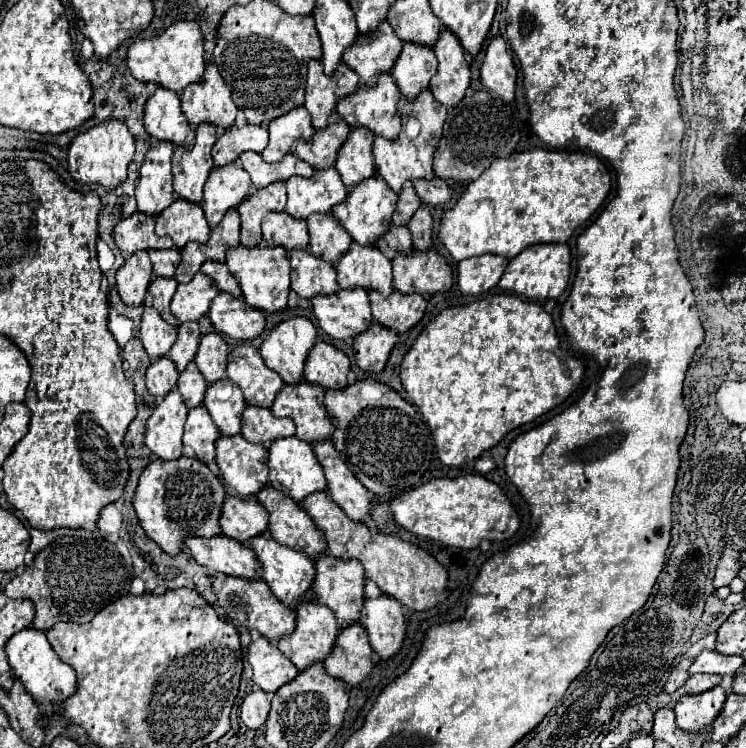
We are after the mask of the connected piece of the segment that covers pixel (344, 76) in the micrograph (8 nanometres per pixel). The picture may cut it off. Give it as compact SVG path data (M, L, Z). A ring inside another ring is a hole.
M313 61L309 65L307 75L307 87L305 87L305 107L311 113L313 127L325 129L327 119L331 113L335 113L337 101L353 95L359 89L359 75L355 71L347 69L347 65L339 65L339 71L335 71L333 77L327 77L323 73L323 65L319 61Z

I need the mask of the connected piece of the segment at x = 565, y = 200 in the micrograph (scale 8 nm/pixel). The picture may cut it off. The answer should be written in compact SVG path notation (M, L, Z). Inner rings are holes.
M529 149L529 151L513 153L507 159L495 159L479 179L467 185L457 205L451 211L447 211L441 221L439 237L449 249L451 257L455 261L461 261L459 289L467 295L485 293L499 283L509 259L519 255L525 247L537 243L565 243L573 235L573 231L597 211L597 207L607 197L609 189L611 189L611 175L605 163L599 157L581 151Z

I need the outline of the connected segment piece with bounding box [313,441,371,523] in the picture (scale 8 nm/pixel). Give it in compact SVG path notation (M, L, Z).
M331 441L313 443L313 451L325 469L329 497L347 513L349 519L363 523L369 513L369 503L371 503L369 491L349 471L349 467L345 465L345 461L341 459L341 455L337 453Z

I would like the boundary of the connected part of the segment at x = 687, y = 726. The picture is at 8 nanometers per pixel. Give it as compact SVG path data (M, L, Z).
M713 687L703 695L687 695L675 705L677 727L685 731L709 731L711 723L723 709L727 693L721 687Z

